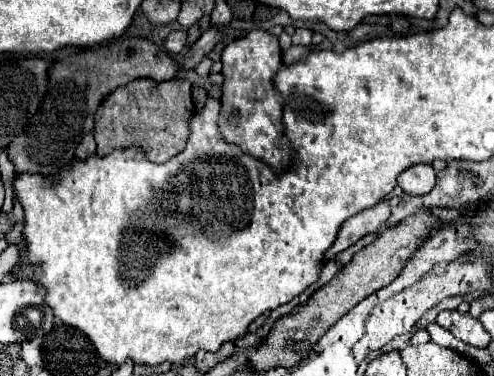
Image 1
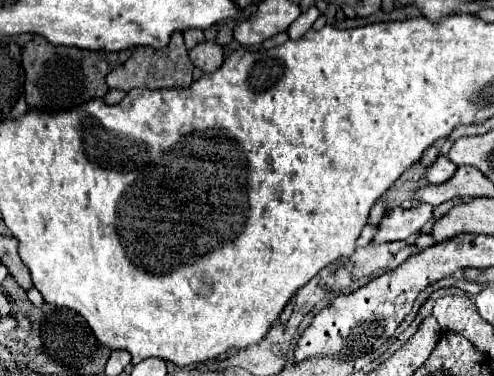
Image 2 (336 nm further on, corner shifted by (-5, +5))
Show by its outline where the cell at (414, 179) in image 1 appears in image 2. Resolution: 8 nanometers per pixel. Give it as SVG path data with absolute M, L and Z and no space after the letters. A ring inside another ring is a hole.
M438 155L436 161L430 167L426 167L428 183L444 183L454 173L456 173L456 165L452 161L448 161L448 157L444 157L444 155Z

